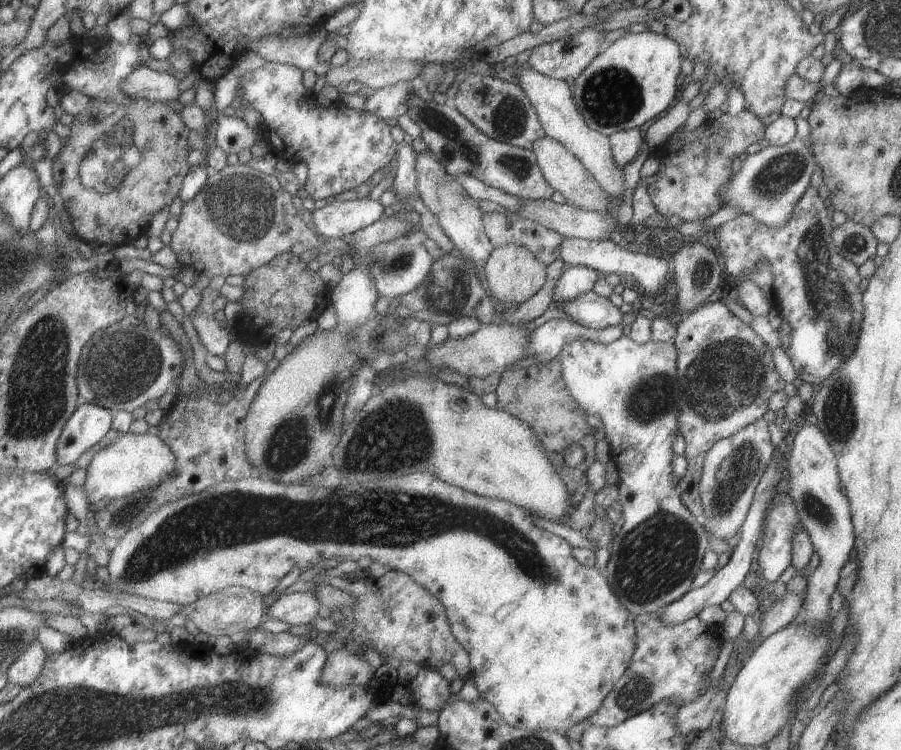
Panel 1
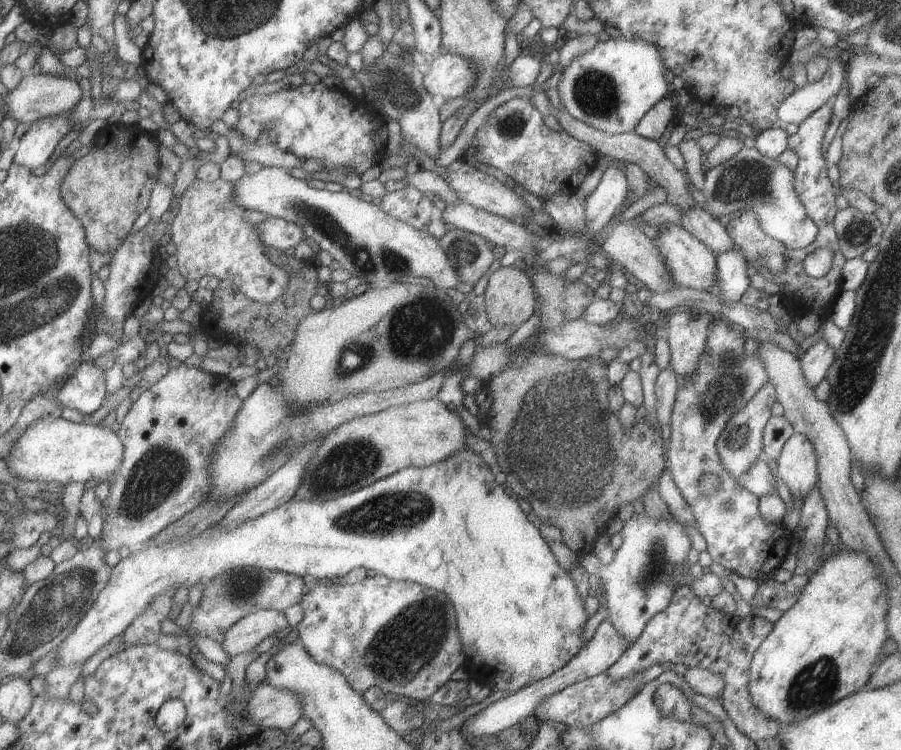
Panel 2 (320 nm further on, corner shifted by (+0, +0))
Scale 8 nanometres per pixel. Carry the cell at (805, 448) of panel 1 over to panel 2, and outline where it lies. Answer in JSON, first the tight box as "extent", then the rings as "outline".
{"extent":[774,432,817,499],"outline":[[[794,432],[787,439],[774,464],[776,467],[775,475],[789,489],[790,494],[804,499],[807,492],[812,491],[812,488],[817,485],[815,453],[812,444],[801,433]]]}

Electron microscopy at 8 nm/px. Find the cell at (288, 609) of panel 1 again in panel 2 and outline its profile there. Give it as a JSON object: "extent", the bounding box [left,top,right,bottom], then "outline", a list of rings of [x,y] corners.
{"extent":[220,609,288,658],"outline":[[[261,609],[236,620],[224,632],[220,645],[223,652],[231,658],[253,650],[266,636],[280,636],[288,629],[282,612]]]}

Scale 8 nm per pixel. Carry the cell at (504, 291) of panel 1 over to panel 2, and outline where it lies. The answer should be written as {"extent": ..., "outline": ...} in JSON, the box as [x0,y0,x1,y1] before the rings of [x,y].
{"extent":[483,267,535,331],"outline":[[[499,267],[490,274],[483,297],[486,319],[495,328],[511,327],[514,331],[535,310],[531,281],[520,267]]]}

